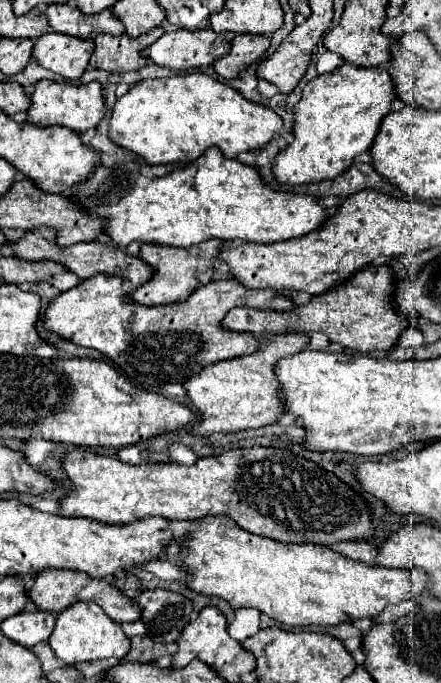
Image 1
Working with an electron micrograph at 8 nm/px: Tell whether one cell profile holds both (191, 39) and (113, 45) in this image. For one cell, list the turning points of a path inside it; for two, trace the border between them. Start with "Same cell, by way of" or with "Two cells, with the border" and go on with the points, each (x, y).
Two cells, with the border (150, 62), (150, 59), (144, 54), (144, 50), (154, 44), (165, 33)

